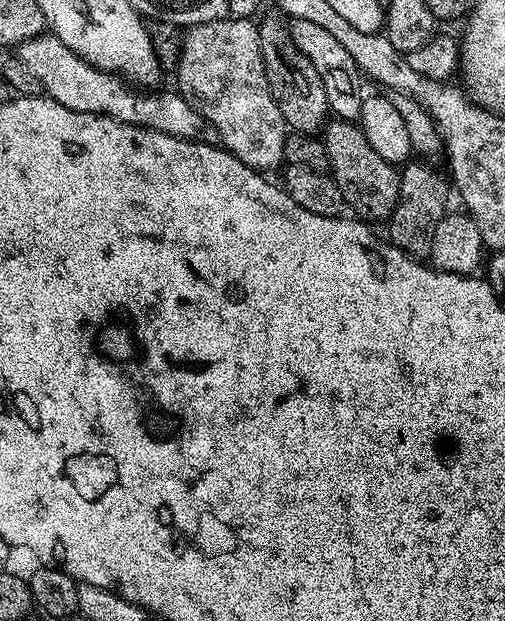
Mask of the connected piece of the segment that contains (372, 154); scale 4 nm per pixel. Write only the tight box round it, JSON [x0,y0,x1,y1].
[323,119,403,223]

